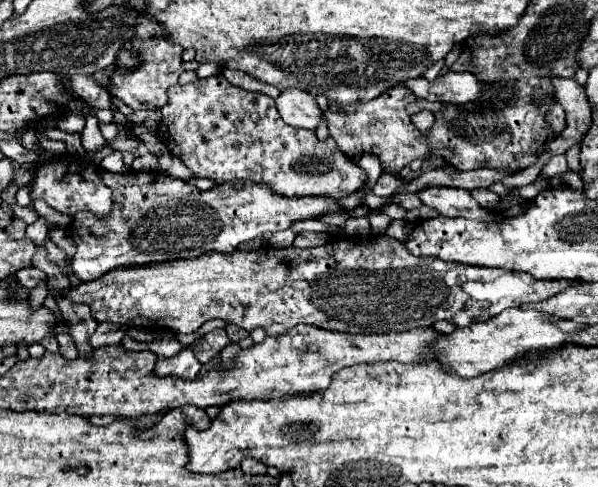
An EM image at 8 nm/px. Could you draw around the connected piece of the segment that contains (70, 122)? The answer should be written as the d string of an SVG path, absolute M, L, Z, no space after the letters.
M68 114L58 121L58 129L64 133L80 133L84 129L86 118L82 114Z

